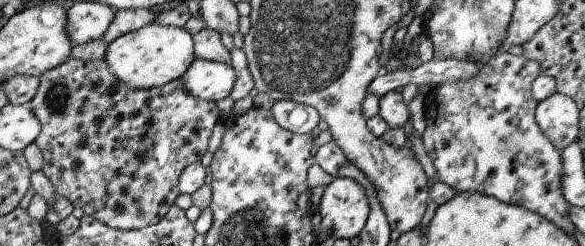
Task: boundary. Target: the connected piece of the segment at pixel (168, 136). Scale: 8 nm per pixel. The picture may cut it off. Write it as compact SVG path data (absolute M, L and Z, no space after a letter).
M67 59L65 63L50 69L39 79L40 84L37 93L27 103L27 106L34 110L39 121L42 122L42 131L39 132L37 139L34 141L37 147L41 149L44 159L42 172L51 180L57 195L67 198L74 207L81 207L85 214L97 218L100 222L116 230L138 230L139 228L155 225L169 211L169 208L176 203L177 196L180 194L178 179L181 172L188 165L201 162L201 157L208 151L208 143L213 128L217 125L217 121L224 119L216 102L193 97L184 89L180 79L158 88L134 90L114 76L104 59L88 62Z

